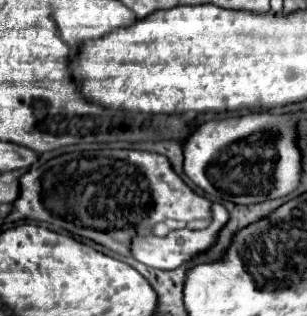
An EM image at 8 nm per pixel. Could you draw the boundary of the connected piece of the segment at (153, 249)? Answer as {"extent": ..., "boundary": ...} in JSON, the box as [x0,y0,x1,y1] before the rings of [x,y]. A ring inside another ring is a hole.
{"extent":[131,203,229,269],"boundary":[[[213,203],[213,221],[207,229],[203,229],[203,231],[177,229],[177,231],[171,231],[167,237],[157,237],[153,233],[137,235],[137,237],[133,237],[133,243],[131,243],[133,257],[137,261],[145,263],[147,267],[153,267],[153,269],[177,269],[177,267],[181,267],[181,263],[189,263],[195,255],[199,255],[199,253],[207,251],[209,247],[213,247],[221,227],[225,227],[227,221],[229,221],[229,211],[221,203]]]}

